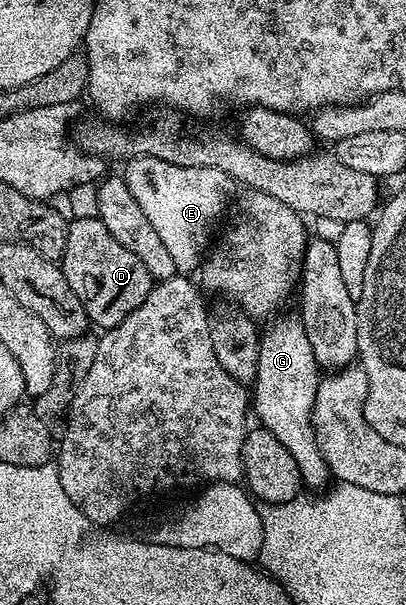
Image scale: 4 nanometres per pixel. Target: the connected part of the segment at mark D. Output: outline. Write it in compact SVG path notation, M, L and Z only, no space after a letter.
M97 217L75 218L70 223L68 245L64 245L60 266L72 293L80 297L80 305L84 305L91 324L98 329L120 325L128 313L145 301L156 282L144 269L144 261L136 253L128 253Z

